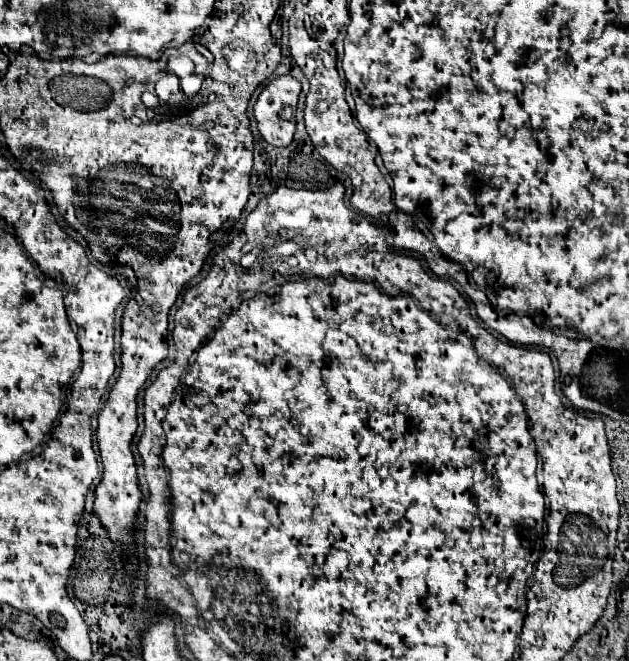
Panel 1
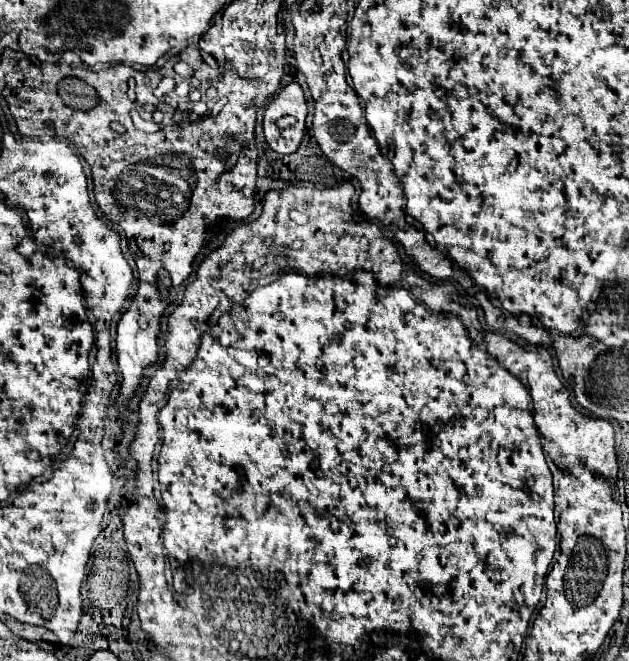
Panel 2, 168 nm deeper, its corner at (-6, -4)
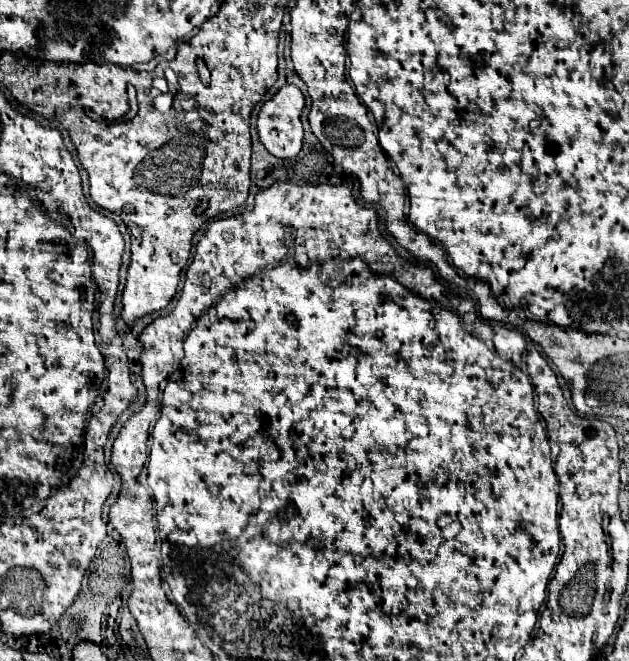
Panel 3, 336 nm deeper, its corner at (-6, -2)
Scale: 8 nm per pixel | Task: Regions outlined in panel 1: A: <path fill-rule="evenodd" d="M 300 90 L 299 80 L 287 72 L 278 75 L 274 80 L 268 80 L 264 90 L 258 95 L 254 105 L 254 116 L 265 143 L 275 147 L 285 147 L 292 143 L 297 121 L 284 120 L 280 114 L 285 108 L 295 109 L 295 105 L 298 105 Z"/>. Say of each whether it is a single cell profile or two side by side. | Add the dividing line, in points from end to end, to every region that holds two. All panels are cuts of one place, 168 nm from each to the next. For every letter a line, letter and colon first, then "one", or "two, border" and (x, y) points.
A: one

